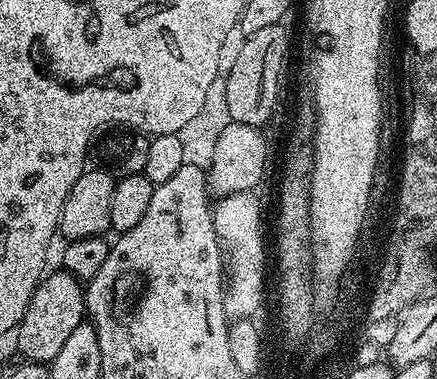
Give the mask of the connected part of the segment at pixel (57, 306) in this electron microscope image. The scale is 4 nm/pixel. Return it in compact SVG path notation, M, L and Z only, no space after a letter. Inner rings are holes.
M65 270L57 271L43 275L28 302L28 310L24 310L16 329L18 348L30 362L51 362L56 358L64 342L71 336L72 330L80 326L87 315L83 281L77 280L72 273Z

